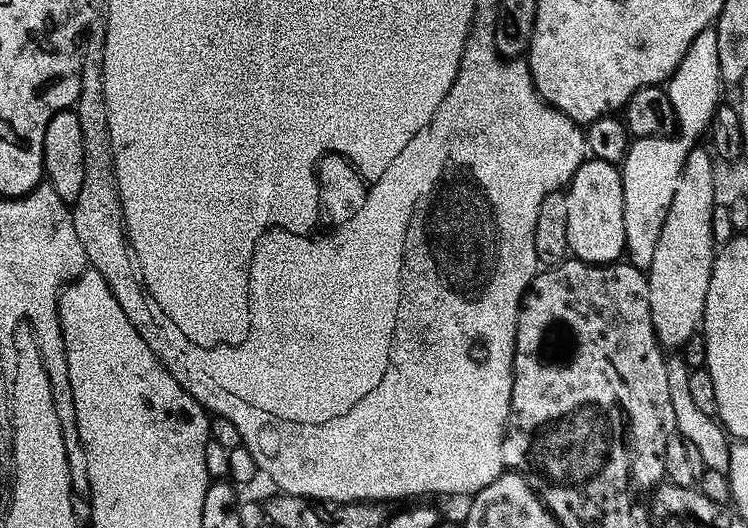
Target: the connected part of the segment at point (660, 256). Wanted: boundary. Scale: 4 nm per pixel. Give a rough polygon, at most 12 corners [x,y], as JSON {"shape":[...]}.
{"shape":[[693,147],[648,269],[661,347],[703,325],[717,167]]}

